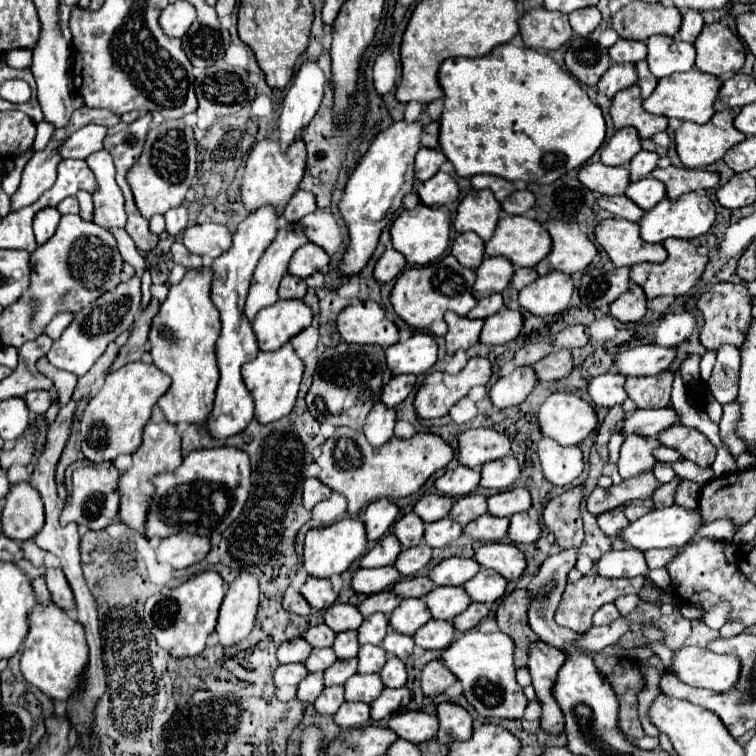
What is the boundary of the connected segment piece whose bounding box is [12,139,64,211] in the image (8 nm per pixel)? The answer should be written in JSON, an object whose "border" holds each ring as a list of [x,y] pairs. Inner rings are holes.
{"border":[[[50,139],[42,151],[36,151],[32,159],[26,163],[22,173],[22,183],[18,191],[12,195],[12,209],[32,205],[44,189],[50,189],[56,181],[56,165],[60,163],[60,155],[56,155],[56,147],[64,141]]]}

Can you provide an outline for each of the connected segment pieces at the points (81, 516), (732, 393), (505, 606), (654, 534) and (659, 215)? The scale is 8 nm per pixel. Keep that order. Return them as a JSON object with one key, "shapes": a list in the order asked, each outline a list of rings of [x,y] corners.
{"shapes":[[[[84,465],[72,473],[72,495],[66,501],[66,507],[60,515],[60,523],[78,523],[88,529],[100,531],[118,519],[120,491],[118,491],[120,473],[108,465]]],[[[724,343],[718,349],[716,365],[714,365],[712,377],[708,379],[708,389],[712,391],[714,399],[720,405],[732,403],[736,399],[736,391],[738,391],[738,369],[740,369],[738,363],[740,363],[738,349],[734,345]]],[[[516,589],[510,595],[506,595],[496,611],[496,621],[502,633],[510,635],[514,641],[514,665],[526,667],[528,657],[528,645],[538,641],[538,637],[532,633],[526,621],[526,609],[528,609],[528,593],[526,589]]],[[[670,505],[664,509],[654,509],[634,523],[628,523],[628,527],[620,531],[618,539],[640,551],[678,547],[690,541],[702,523],[700,513]]],[[[697,192],[686,193],[680,195],[678,199],[662,199],[656,207],[652,207],[650,211],[646,211],[642,215],[642,219],[638,221],[640,225],[640,237],[646,243],[662,243],[668,237],[678,237],[678,239],[694,239],[704,235],[712,223],[714,223],[716,211],[714,211],[714,203],[706,197],[706,195],[698,195]]]]}

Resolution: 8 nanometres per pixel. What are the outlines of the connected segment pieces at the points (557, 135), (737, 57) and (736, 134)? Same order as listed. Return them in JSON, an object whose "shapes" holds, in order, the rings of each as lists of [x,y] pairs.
{"shapes":[[[[504,43],[504,45],[496,45],[484,57],[476,57],[476,59],[452,57],[452,59],[446,59],[440,65],[440,69],[438,69],[438,83],[440,83],[442,91],[444,91],[444,109],[442,109],[442,117],[440,117],[440,151],[454,165],[458,177],[472,177],[472,175],[488,173],[488,175],[504,177],[508,181],[522,179],[526,183],[552,183],[552,181],[560,179],[564,173],[584,165],[598,151],[598,147],[604,141],[606,123],[604,123],[604,115],[602,115],[600,107],[594,105],[590,101],[590,97],[586,95],[586,91],[580,87],[580,83],[572,75],[562,71],[562,67],[552,57],[548,57],[544,51],[528,49],[528,47],[516,47],[512,43]]],[[[722,23],[704,25],[696,43],[696,69],[702,73],[716,75],[720,79],[728,77],[726,73],[738,73],[744,65],[744,45]]],[[[724,109],[724,111],[714,113],[712,119],[704,125],[696,125],[696,123],[688,123],[688,121],[682,123],[682,127],[676,131],[676,151],[678,151],[678,157],[684,163],[684,167],[702,169],[706,165],[712,165],[712,163],[720,161],[730,147],[744,141],[746,135],[734,127],[734,117],[738,113],[740,113],[740,109]]]]}

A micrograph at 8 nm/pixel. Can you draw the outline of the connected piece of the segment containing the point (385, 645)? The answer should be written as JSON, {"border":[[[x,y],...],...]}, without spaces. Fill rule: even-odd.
{"border":[[[388,631],[388,635],[384,637],[382,645],[380,645],[388,655],[396,655],[398,659],[406,661],[412,655],[414,649],[414,639],[410,635],[402,635],[396,631]]]}

